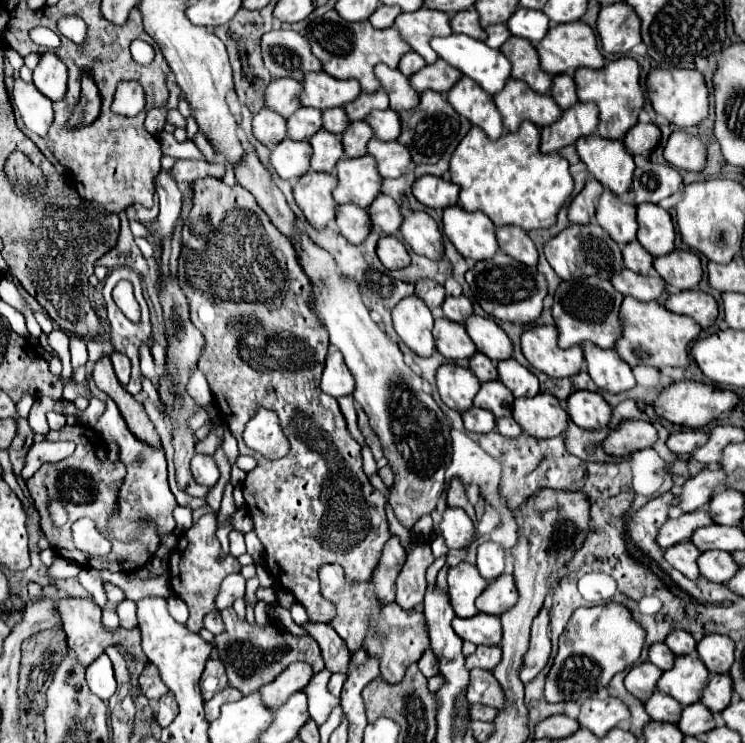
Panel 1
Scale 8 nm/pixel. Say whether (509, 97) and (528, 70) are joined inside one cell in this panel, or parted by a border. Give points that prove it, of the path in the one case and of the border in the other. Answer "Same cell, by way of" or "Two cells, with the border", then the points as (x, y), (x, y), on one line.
Two cells, with the border (510, 78), (524, 81), (529, 87), (533, 88), (533, 91), (550, 94)

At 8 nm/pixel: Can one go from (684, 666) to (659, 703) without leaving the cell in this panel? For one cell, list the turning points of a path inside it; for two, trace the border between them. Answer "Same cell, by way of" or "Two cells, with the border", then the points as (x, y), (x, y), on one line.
Two cells, with the border (656, 690), (662, 691), (667, 695), (671, 695), (671, 697), (674, 697), (679, 703), (681, 703), (682, 706)

